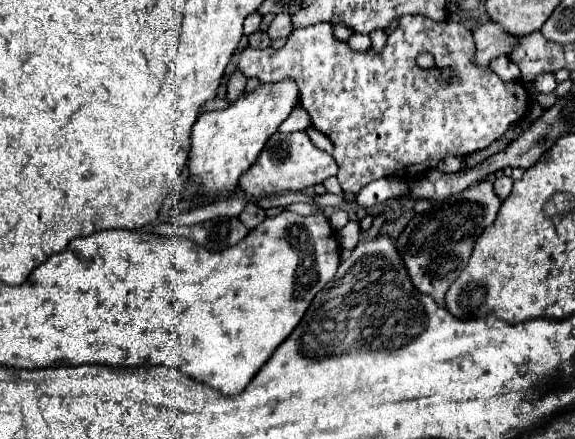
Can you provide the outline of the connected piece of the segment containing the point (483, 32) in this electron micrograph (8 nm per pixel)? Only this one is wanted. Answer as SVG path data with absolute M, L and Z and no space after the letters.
M487 22L479 26L473 32L473 38L477 44L475 62L479 66L489 66L491 58L497 58L499 54L509 54L519 44L519 38L513 34L507 34L503 26L499 26L497 22Z

